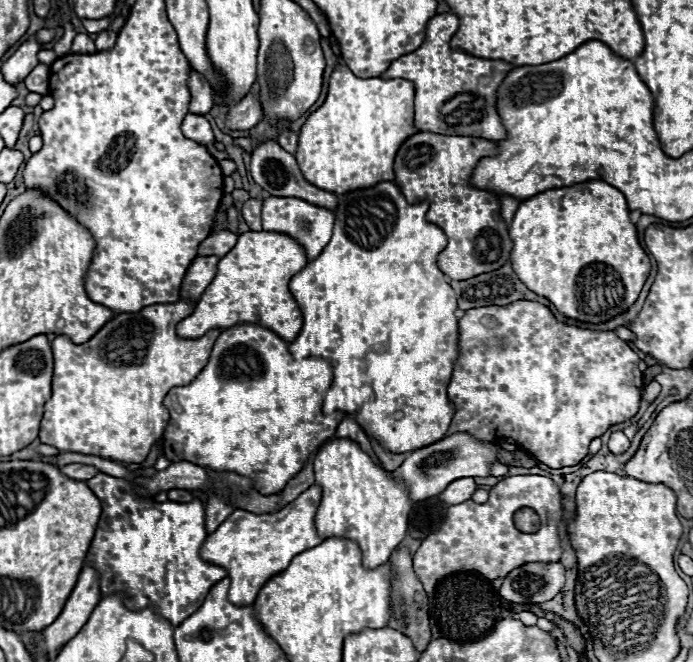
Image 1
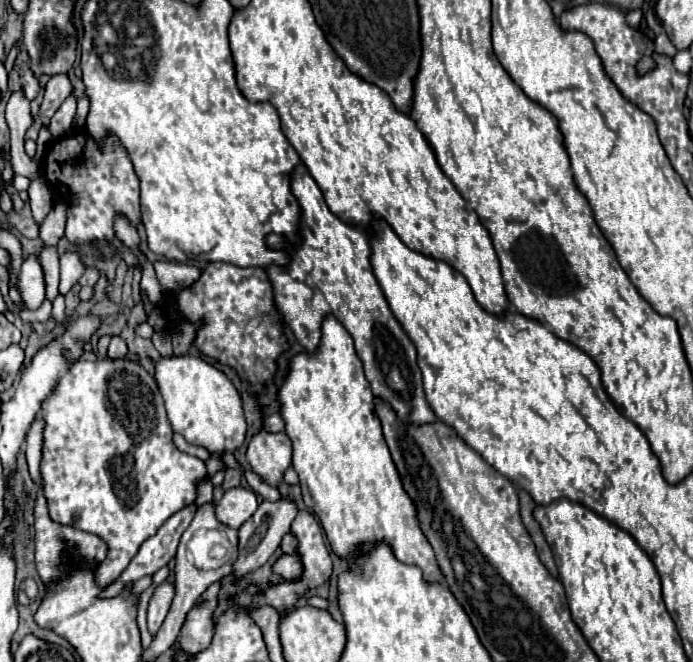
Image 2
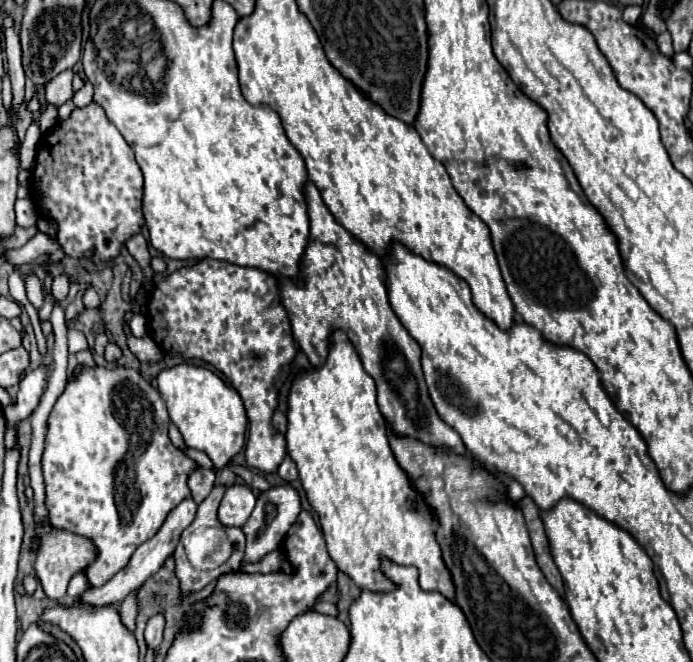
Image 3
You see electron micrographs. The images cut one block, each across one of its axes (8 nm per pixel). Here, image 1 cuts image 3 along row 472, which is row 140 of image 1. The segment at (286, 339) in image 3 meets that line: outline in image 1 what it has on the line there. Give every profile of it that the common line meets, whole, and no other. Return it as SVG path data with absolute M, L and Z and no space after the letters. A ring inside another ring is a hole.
M272 140L262 142L262 144L252 152L250 174L252 174L254 182L256 182L258 186L262 186L266 192L270 192L272 196L294 196L294 198L302 198L302 200L306 200L306 202L310 202L310 204L318 204L318 206L336 210L338 198L336 198L332 192L326 192L326 190L320 190L320 188L312 186L312 184L302 176L298 164L296 164L296 158L290 156L284 148L280 148L280 146L278 146L276 142L272 142Z

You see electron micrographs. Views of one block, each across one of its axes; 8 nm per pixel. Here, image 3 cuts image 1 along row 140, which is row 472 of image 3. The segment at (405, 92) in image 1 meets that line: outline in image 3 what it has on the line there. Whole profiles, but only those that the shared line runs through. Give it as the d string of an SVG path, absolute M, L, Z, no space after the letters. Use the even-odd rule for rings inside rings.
M334 330L330 334L328 358L324 366L302 370L294 376L288 394L288 456L296 462L302 488L310 506L316 510L324 540L328 544L330 558L338 570L346 572L358 588L390 588L390 580L378 572L380 558L388 558L402 566L416 566L420 570L420 588L436 590L446 598L454 598L454 584L446 564L442 564L442 552L436 542L436 520L422 502L422 496L410 488L406 474L390 452L384 416L376 404L376 384L364 372L364 366L348 340L346 332Z

